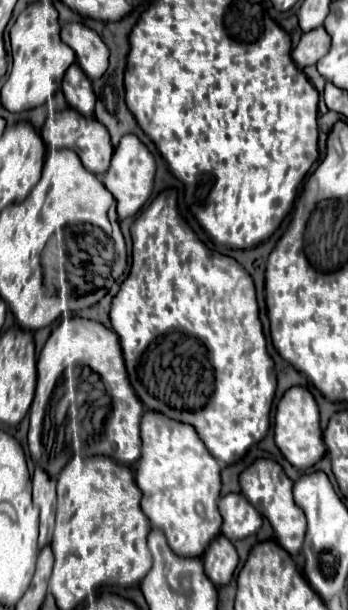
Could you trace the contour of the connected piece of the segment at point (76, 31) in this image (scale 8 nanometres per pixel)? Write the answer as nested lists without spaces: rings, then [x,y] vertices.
[[[68,23],[62,27],[62,41],[74,49],[76,63],[90,81],[96,81],[106,73],[110,65],[108,47],[92,29],[82,23]]]

